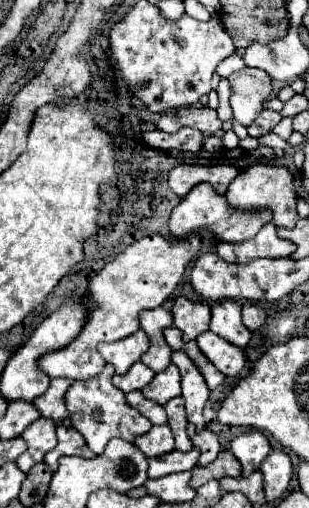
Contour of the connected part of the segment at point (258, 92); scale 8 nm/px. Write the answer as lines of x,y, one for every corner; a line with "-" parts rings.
245,66
243,70
233,72
229,76
229,82
233,86
233,118
243,126
251,126
251,122
255,122
255,118
261,114
263,104
271,98
271,78
265,70

